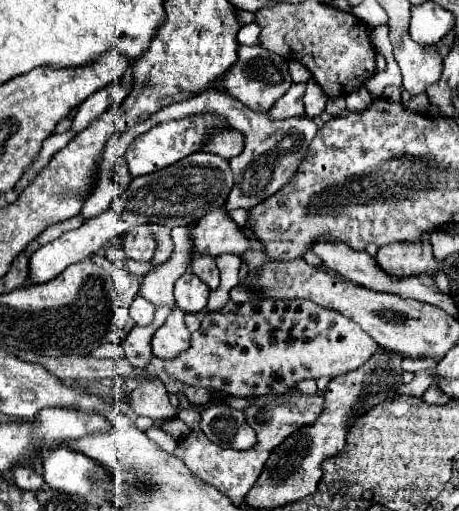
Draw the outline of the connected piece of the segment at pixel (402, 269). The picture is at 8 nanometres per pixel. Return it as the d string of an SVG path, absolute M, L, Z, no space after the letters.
M427 232L415 238L413 242L397 242L381 246L375 258L385 272L399 278L409 274L433 274L441 266L431 254Z

